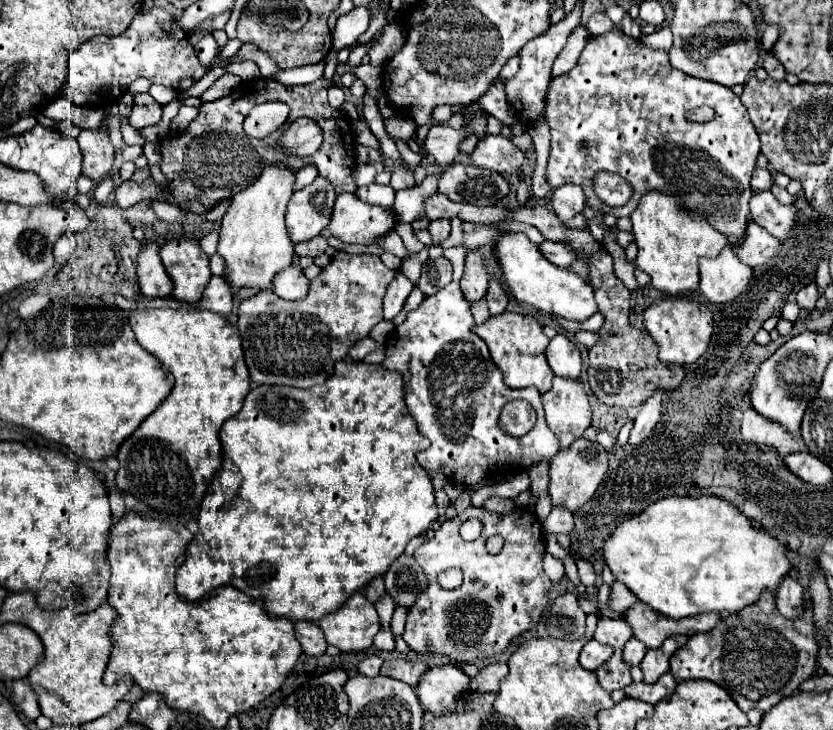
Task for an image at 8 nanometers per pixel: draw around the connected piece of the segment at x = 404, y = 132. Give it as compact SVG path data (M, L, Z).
M395 116L395 118L385 118L385 132L393 142L409 142L413 136L417 136L419 128L413 120Z

